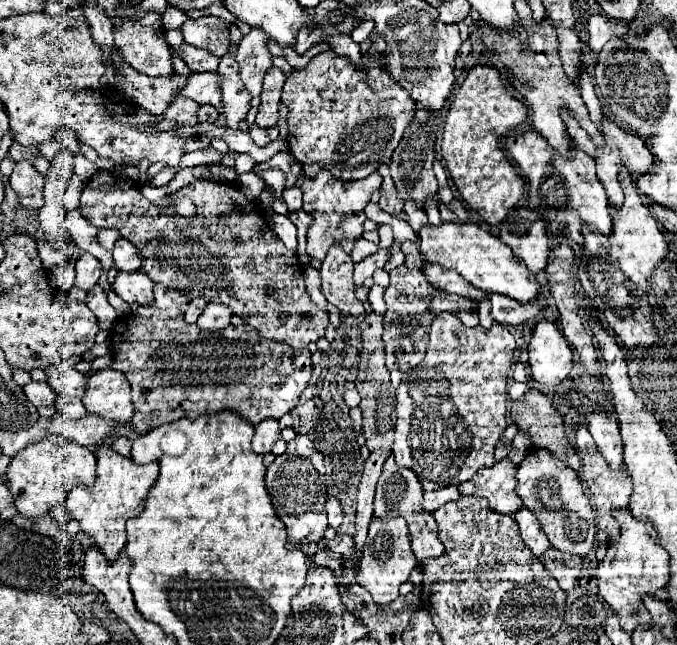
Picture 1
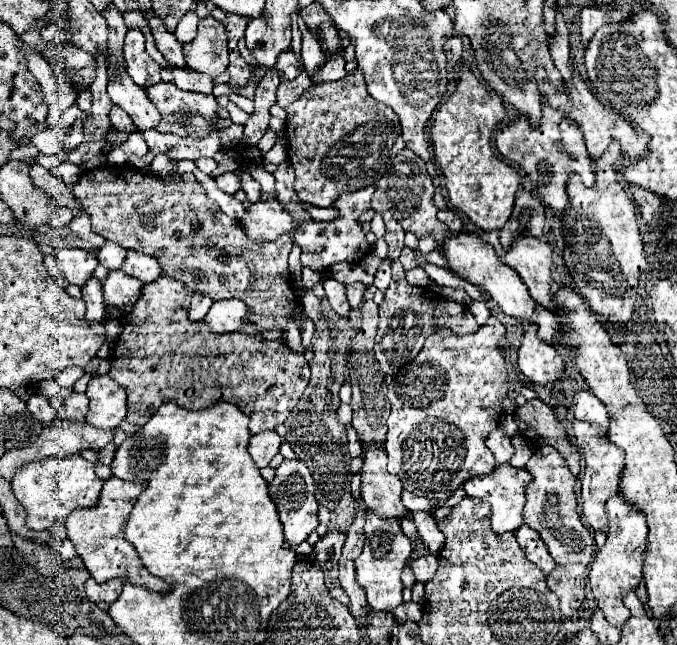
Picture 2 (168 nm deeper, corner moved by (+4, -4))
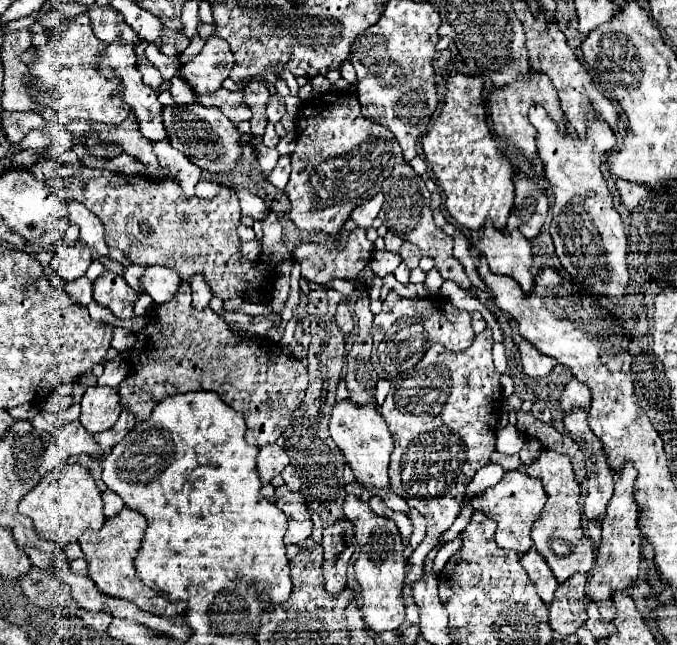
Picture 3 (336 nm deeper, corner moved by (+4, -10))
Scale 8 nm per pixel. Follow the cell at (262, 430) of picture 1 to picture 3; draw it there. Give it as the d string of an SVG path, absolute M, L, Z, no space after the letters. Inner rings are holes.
M267 444L259 448L257 456L257 474L263 484L269 484L273 476L281 474L281 470L289 464L287 452L277 444Z

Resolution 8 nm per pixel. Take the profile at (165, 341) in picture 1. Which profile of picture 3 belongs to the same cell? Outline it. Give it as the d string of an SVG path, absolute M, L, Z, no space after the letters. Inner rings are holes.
M187 282L179 284L177 294L169 302L153 308L147 324L137 332L133 348L123 356L129 364L129 374L117 386L117 392L121 408L129 410L137 422L149 420L153 408L167 396L213 390L243 414L247 424L245 442L251 446L265 446L275 440L277 445L284 446L281 434L305 398L309 382L305 364L287 356L277 342L269 338L247 338L247 334L227 330L211 308L203 312L193 310Z

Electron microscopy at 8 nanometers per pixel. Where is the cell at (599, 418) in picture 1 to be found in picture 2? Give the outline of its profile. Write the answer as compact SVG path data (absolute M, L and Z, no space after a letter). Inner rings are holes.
M577 390L573 396L575 404L575 418L583 422L599 424L603 430L609 428L609 416L603 402L589 390Z

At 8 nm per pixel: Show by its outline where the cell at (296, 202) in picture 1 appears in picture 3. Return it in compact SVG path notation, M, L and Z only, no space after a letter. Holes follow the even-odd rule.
M281 156L275 170L269 174L269 182L279 188L281 192L285 192L287 188L287 182L289 182L289 174L291 174L291 166L289 166L289 156Z

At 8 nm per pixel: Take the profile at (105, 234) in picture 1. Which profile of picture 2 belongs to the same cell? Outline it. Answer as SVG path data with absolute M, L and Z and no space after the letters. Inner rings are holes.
M107 242L107 244L97 252L99 264L103 264L103 266L109 268L109 270L117 270L117 268L121 268L125 256L127 256L127 250L121 248L121 246L115 244L115 242Z

